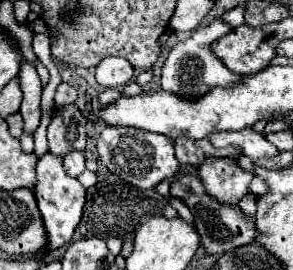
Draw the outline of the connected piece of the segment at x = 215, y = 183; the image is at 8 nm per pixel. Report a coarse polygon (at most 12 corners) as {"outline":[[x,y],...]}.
{"outline":[[207,158],[199,176],[207,194],[237,206],[253,180],[229,158]]}

